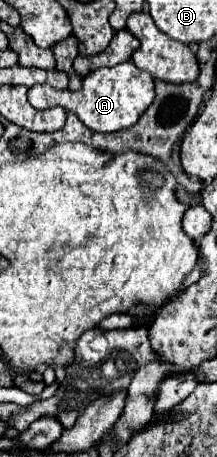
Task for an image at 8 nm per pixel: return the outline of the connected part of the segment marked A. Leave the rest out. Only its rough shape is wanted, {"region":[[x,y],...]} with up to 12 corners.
{"region":[[133,62],[99,68],[77,92],[31,86],[37,110],[61,106],[93,132],[133,126],[155,80]]}

